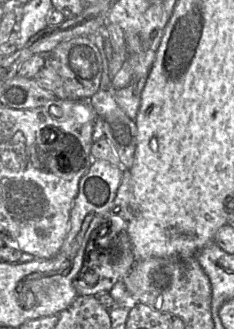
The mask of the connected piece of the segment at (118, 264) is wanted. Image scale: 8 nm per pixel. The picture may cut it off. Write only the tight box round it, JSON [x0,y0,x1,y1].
[73,221,135,296]

